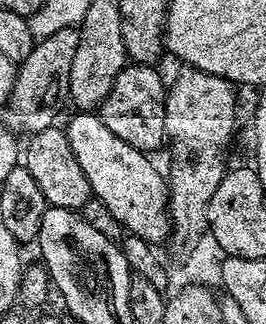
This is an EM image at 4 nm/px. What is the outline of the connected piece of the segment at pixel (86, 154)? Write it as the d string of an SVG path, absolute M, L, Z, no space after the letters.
M79 111L74 115L76 117L65 125L65 132L73 155L77 155L77 163L81 163L81 171L85 171L85 179L89 179L93 196L113 211L128 234L144 237L152 243L166 242L173 226L171 221L167 222L169 185L151 162L152 158L140 149L129 147L125 139L117 139L117 135L105 127L98 112Z

